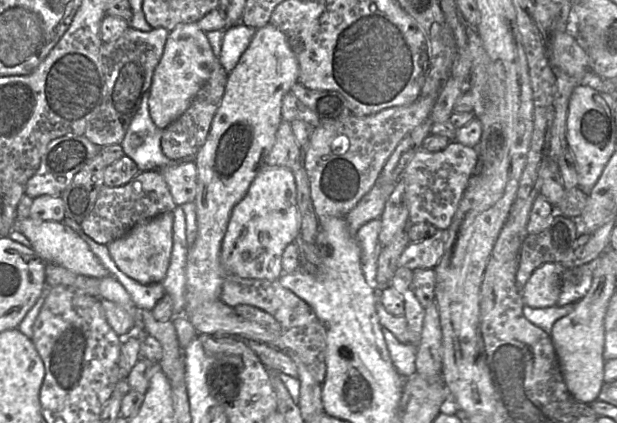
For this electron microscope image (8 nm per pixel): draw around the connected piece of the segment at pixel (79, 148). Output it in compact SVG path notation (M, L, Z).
M65 135L52 140L46 147L36 173L27 181L25 195L36 198L42 195L57 196L69 186L73 177L100 150L85 135Z

